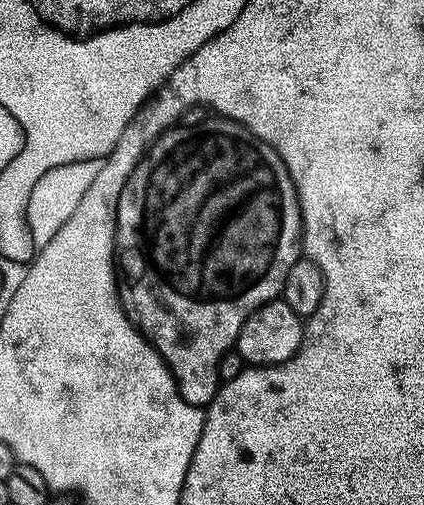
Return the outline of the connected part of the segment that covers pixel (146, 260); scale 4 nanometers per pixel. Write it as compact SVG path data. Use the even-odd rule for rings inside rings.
M207 120L196 127L171 128L153 142L120 192L118 228L114 232L116 266L121 274L120 297L126 315L154 345L154 351L166 361L166 367L172 372L182 399L188 404L203 408L209 406L216 396L220 385L218 365L225 353L235 349L244 320L248 320L248 316L256 312L256 308L266 302L275 301L281 295L284 280L288 272L292 272L292 264L298 262L302 250L302 209L298 206L298 193L284 160L280 160L280 156L268 143L262 142L251 130L238 122L217 121Z

